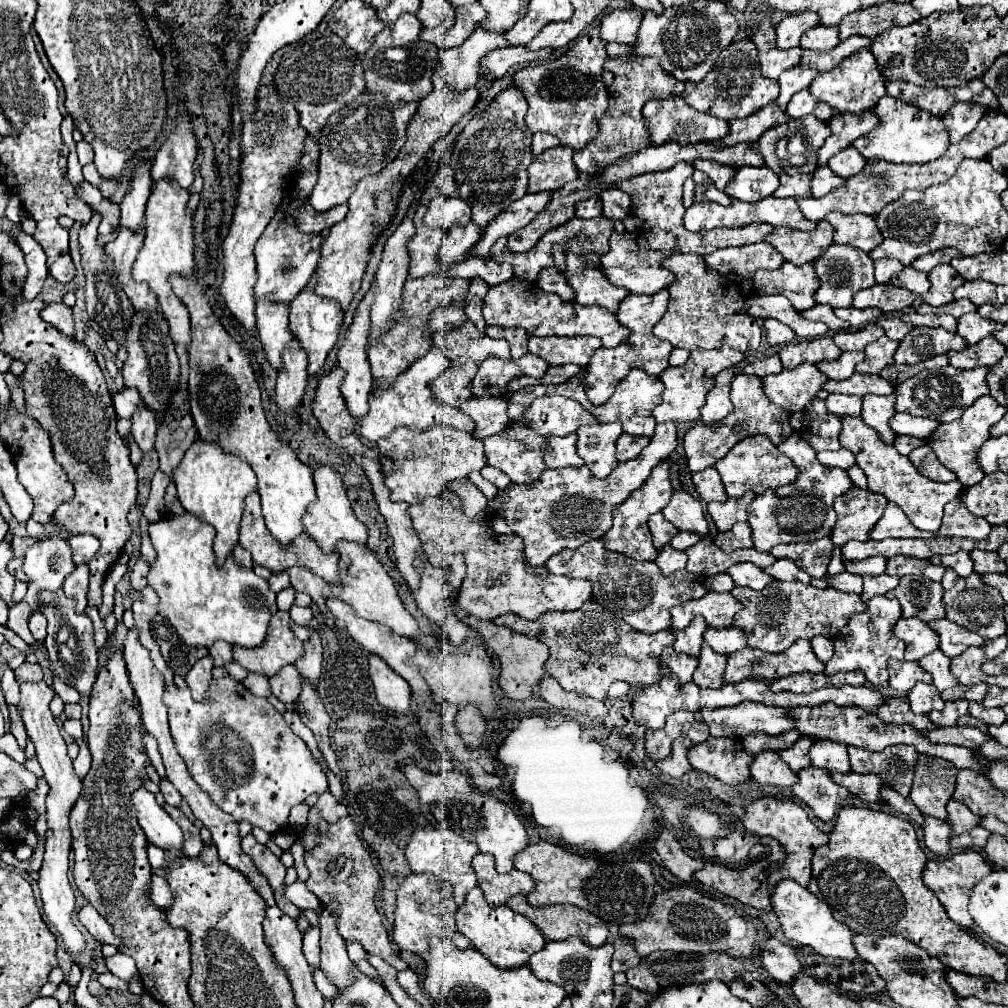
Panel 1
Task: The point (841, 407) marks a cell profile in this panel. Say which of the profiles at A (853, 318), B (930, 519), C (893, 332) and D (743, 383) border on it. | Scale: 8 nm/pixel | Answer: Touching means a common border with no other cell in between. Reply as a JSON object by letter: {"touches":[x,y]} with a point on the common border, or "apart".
{"A":"apart","B":{"touches":[850,416]},"C":"apart","D":"apart"}

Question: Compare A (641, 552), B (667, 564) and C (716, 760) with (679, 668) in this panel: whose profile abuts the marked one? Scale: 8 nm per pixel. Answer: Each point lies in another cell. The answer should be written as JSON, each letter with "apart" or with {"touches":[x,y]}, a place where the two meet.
{"A":"apart","B":"apart","C":"apart"}

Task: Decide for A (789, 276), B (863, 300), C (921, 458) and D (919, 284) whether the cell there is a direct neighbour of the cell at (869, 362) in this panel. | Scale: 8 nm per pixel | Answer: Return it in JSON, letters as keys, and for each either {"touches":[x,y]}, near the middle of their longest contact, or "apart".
{"A":"apart","B":"apart","C":"apart","D":"apart"}

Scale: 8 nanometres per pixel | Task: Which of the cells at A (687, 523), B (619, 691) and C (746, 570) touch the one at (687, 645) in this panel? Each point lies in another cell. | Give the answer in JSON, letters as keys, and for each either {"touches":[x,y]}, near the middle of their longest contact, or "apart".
{"A":"apart","B":"apart","C":"apart"}

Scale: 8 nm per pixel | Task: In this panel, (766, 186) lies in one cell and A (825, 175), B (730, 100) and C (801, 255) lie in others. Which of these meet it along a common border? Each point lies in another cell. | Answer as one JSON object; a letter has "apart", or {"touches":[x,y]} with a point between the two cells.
{"A":"apart","B":"apart","C":"apart"}

